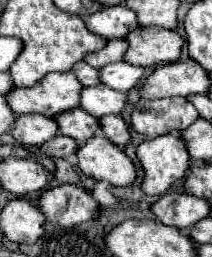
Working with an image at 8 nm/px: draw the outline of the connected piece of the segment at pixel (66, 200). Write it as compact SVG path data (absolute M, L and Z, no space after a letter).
M59 185L43 191L37 205L49 225L73 227L97 217L97 201L75 185Z

